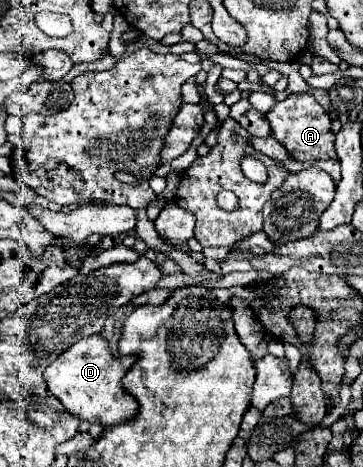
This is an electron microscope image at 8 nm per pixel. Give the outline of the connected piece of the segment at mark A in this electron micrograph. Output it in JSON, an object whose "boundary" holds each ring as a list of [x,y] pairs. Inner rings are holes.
{"boundary":[[[289,94],[285,100],[277,102],[271,108],[271,112],[267,112],[267,120],[273,130],[271,136],[277,142],[281,142],[295,160],[305,162],[305,160],[337,158],[333,148],[335,134],[331,132],[331,120],[311,94]]]}

